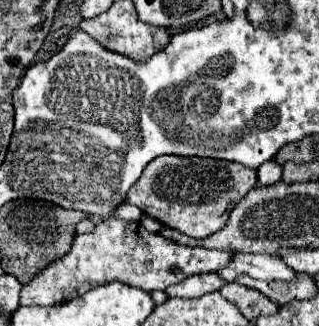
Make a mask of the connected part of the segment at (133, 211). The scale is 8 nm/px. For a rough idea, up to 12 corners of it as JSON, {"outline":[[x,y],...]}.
{"outline":[[122,203],[110,213],[122,221],[140,221],[136,205]]}

